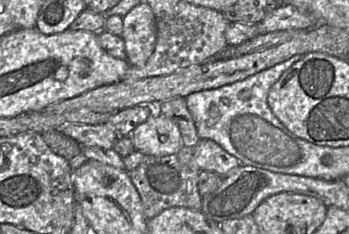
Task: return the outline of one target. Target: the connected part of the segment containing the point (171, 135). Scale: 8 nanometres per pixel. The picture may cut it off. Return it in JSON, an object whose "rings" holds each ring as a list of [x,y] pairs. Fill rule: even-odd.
{"rings":[[[146,104],[151,109],[152,116],[130,133],[135,151],[146,156],[173,155],[184,147],[178,125],[159,114],[160,104]]]}

